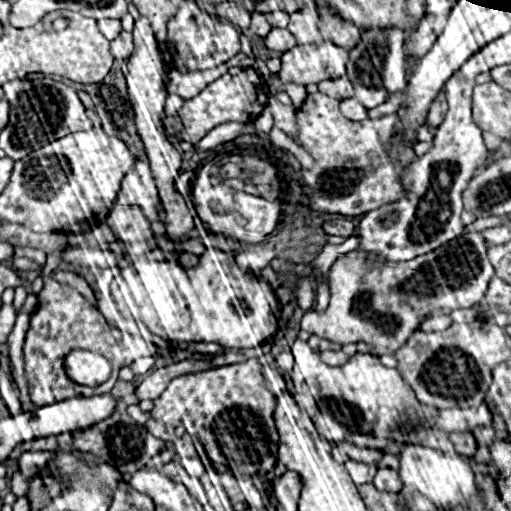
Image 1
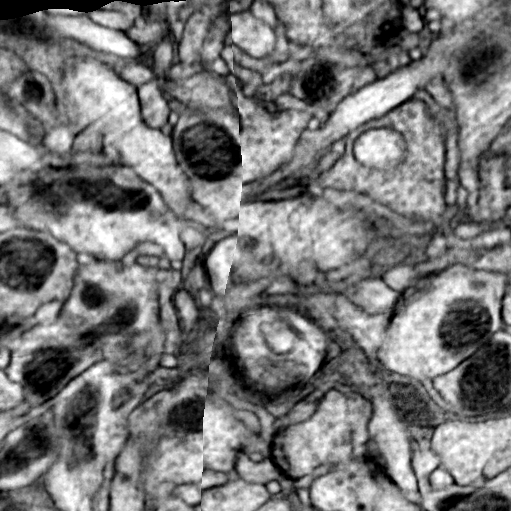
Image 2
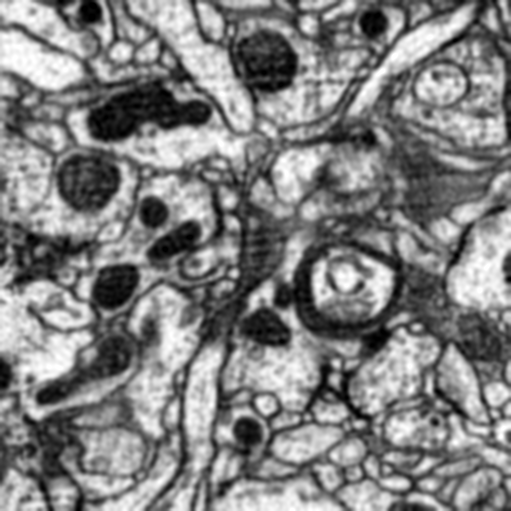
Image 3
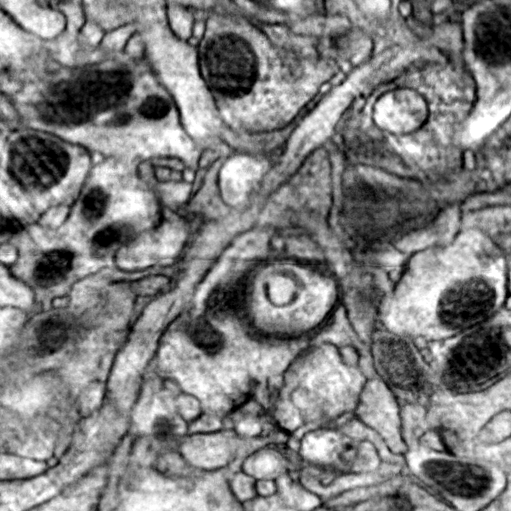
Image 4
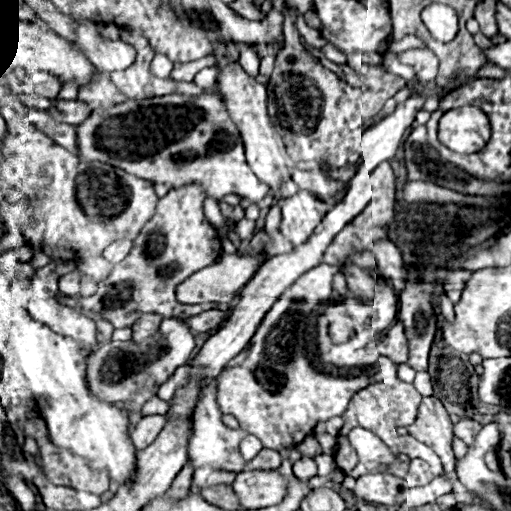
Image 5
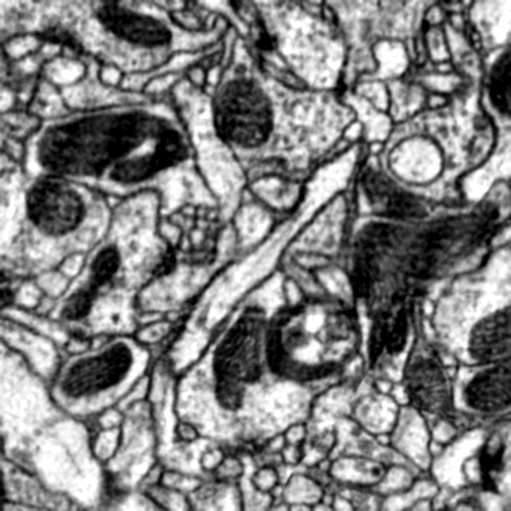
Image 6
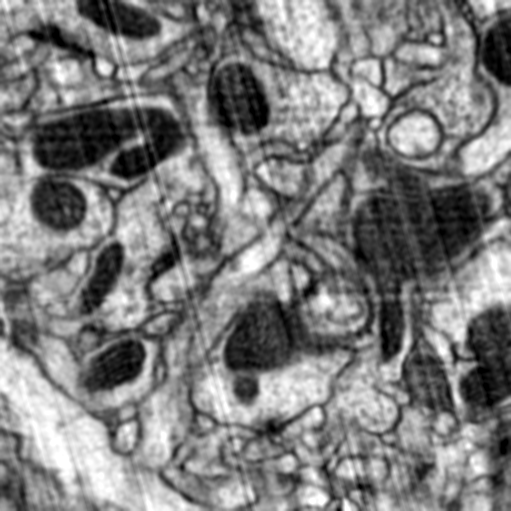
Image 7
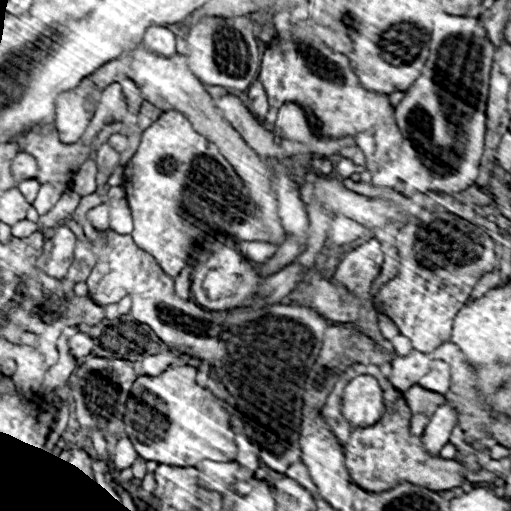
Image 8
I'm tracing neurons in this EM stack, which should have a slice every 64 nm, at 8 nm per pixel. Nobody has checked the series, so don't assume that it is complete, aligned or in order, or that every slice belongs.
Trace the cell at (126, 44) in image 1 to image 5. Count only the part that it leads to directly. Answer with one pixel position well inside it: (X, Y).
(467, 430)

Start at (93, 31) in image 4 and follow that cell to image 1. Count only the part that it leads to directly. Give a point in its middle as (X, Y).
(384, 477)

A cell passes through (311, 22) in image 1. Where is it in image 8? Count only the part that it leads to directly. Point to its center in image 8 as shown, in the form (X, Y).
(22, 167)

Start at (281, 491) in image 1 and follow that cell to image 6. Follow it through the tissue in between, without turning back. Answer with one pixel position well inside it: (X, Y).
(197, 75)

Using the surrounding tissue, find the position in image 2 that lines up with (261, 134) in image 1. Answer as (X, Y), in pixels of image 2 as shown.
(267, 416)

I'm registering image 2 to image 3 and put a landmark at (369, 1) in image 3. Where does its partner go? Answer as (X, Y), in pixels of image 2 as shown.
(314, 63)

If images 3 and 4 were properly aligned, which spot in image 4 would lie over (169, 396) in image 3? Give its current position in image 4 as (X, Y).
(91, 386)

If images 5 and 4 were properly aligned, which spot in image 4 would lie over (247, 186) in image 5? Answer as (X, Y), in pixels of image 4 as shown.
(181, 149)

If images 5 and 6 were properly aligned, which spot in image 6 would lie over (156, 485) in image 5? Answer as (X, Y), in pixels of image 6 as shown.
(117, 498)

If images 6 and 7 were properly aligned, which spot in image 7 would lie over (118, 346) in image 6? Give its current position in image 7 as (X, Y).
(130, 340)

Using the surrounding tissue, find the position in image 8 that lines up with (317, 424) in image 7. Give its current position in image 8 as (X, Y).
(115, 223)

